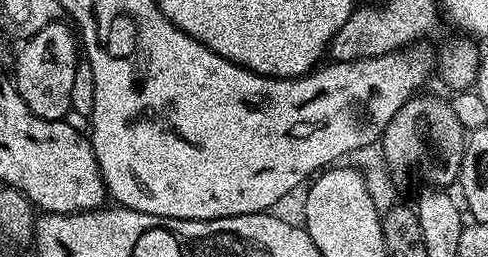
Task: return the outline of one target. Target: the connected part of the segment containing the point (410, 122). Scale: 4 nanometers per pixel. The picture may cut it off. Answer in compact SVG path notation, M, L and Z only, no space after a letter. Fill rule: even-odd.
M415 95L409 97L392 115L388 127L382 132L380 146L382 145L382 157L386 160L386 165L390 168L390 177L398 185L406 185L410 181L410 164L414 157L410 154L410 149L418 149L423 145L430 152L430 157L434 161L428 162L424 169L426 177L430 181L435 181L435 186L450 187L458 180L458 172L462 166L462 156L466 150L466 137L462 133L462 121L458 118L458 113L442 97L422 97Z

